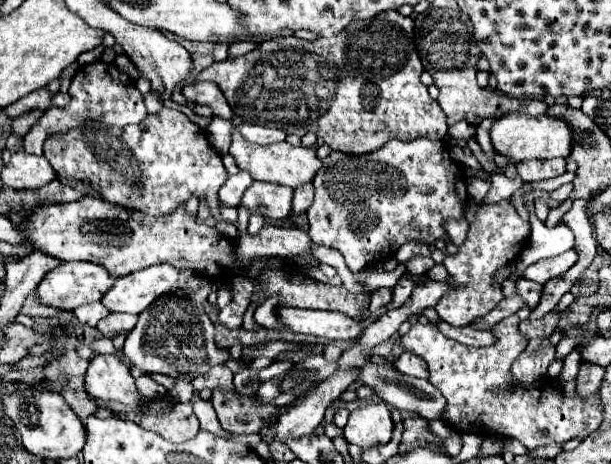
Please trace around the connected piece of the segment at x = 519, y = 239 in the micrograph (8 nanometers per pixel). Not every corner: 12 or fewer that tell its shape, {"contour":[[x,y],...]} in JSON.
{"contour":[[507,201],[479,205],[439,317],[461,327],[503,299],[499,267],[519,257],[529,223]]}

